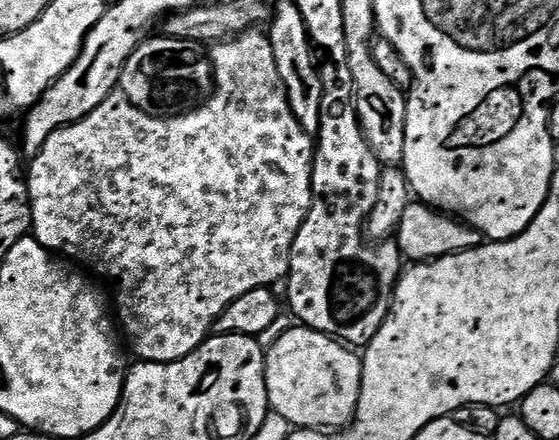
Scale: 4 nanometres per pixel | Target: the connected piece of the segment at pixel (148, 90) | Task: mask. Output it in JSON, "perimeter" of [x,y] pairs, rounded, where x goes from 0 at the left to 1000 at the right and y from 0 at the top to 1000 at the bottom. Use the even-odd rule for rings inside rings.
{"perimeter":[[[272,80],[236,118],[218,152],[213,209],[270,266],[324,266],[340,257],[383,200],[379,132],[356,93]]]}

